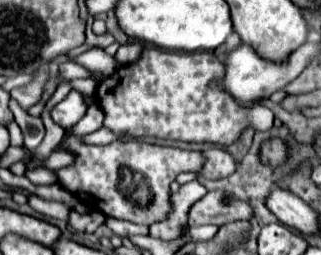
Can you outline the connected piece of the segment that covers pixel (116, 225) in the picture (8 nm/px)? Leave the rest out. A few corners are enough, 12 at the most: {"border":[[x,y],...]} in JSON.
{"border":[[106,218],[106,226],[118,236],[148,236],[148,226]]}

